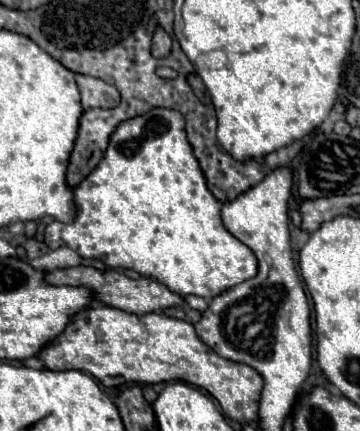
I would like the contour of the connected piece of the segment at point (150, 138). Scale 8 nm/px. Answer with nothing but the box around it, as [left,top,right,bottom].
[46,108,258,298]

